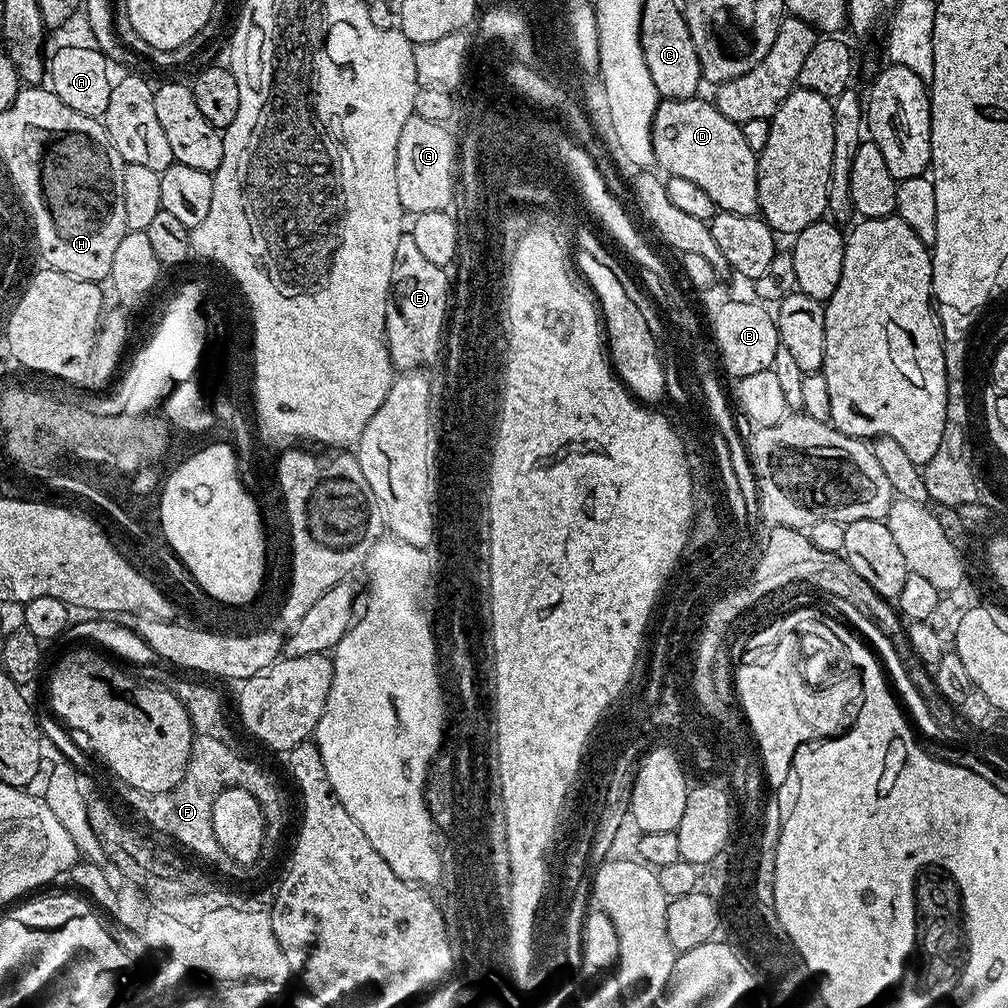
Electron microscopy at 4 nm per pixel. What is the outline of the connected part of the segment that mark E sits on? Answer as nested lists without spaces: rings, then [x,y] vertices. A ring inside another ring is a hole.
[[[410,234],[398,238],[398,250],[394,250],[394,270],[392,271],[392,291],[386,314],[386,334],[388,353],[393,369],[420,370],[436,355],[442,352],[442,337],[446,332],[446,321],[450,316],[450,272],[447,267],[434,265],[418,250],[417,243]]]

